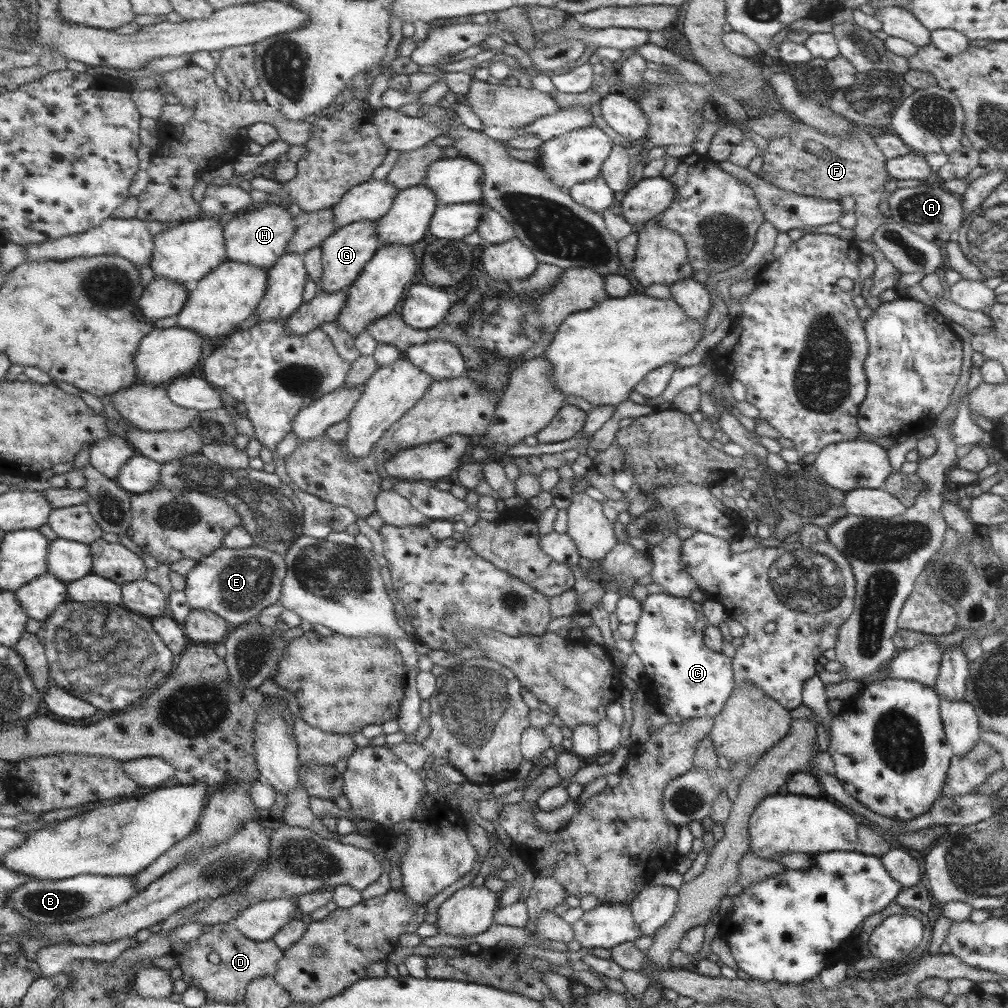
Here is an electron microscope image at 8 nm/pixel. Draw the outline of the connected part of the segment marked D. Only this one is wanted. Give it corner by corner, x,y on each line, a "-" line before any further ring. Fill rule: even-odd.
220,923
220,924
215,924
215,925
202,925
202,934
196,938
196,940
193,940
191,943
186,948
186,951
178,953
178,952
173,952
176,953
178,956
178,964
179,967
182,969
183,976
182,980
188,984
189,987
191,986
196,986
196,988
202,988
204,990
206,996
207,996
207,1001
206,1002
230,1002
230,1003
238,1003
238,1002
243,1002
244,997
247,994
247,986
251,984
252,981
255,981
257,978
264,977
264,976
274,976
274,973
278,970
278,964
280,960
282,960
284,956
284,951
280,949
280,946
276,943
273,942
273,940
268,940
264,942
255,942
252,941
251,939
248,939
246,935
243,935
242,932
238,930
238,928
233,924
233,923
-
208,954
218,954
218,958
220,958
220,963
219,964
213,964
210,962
208,959

